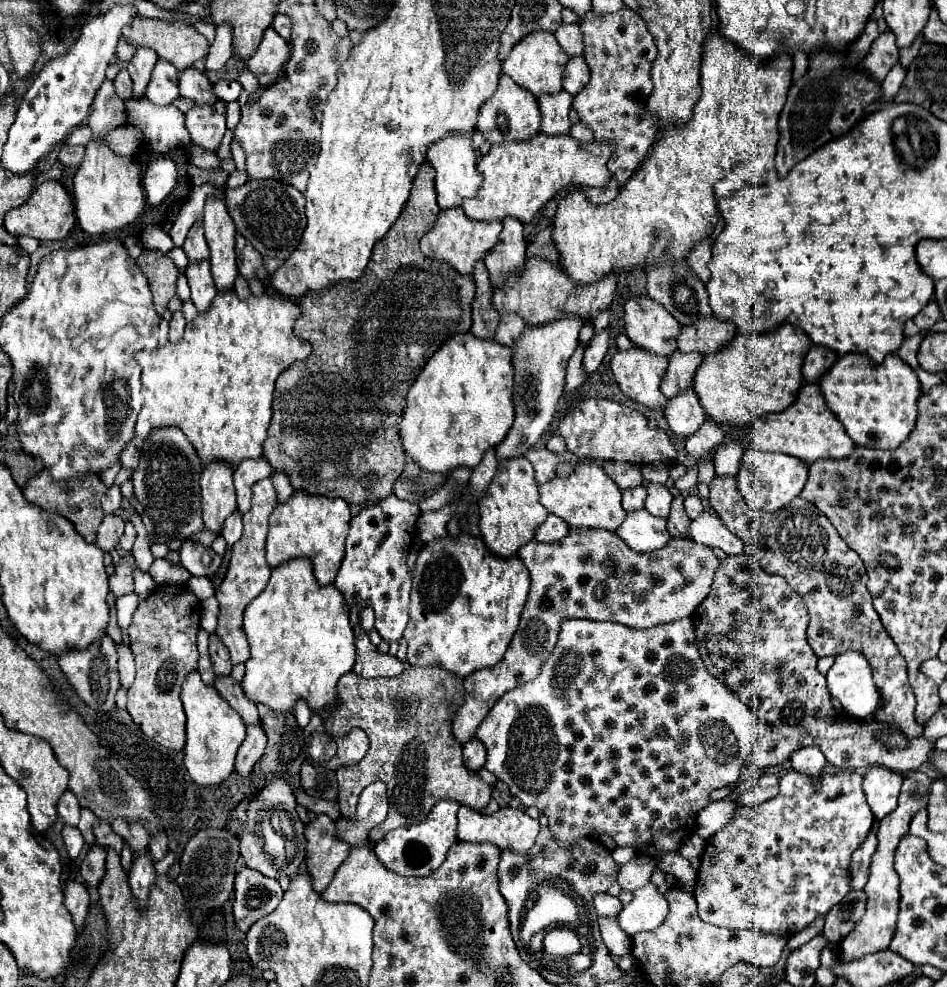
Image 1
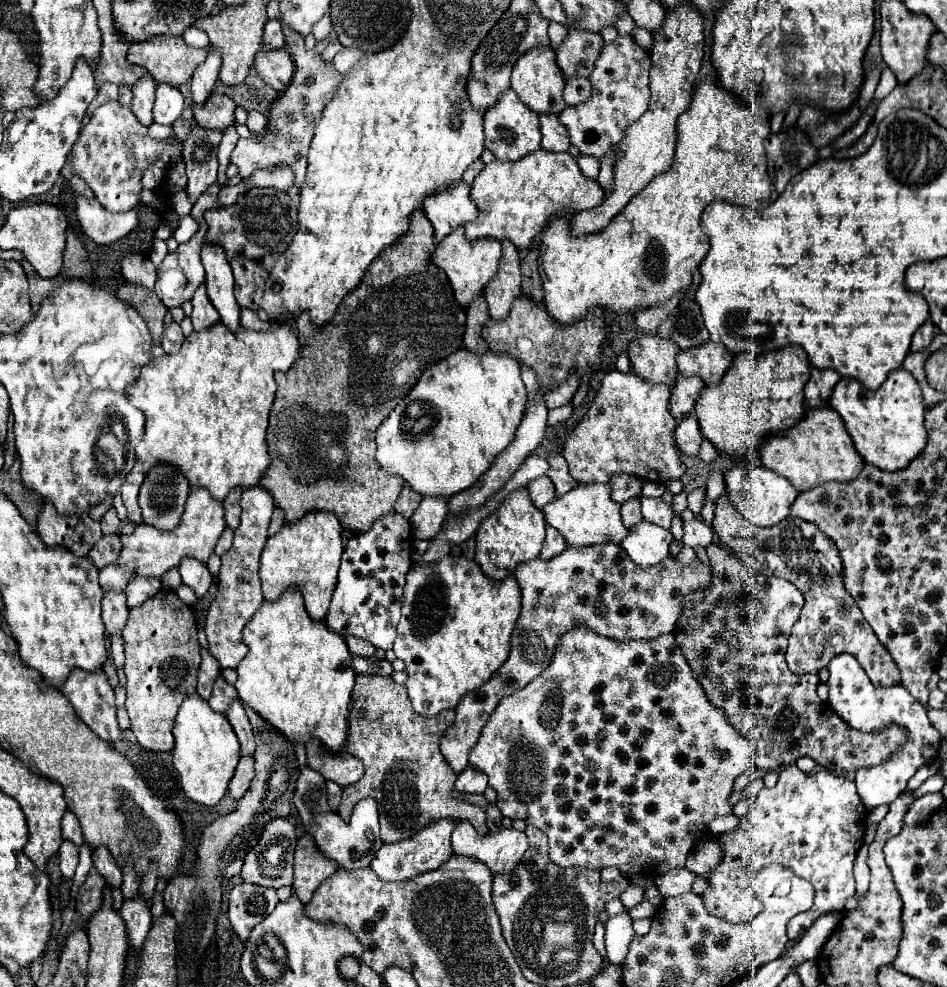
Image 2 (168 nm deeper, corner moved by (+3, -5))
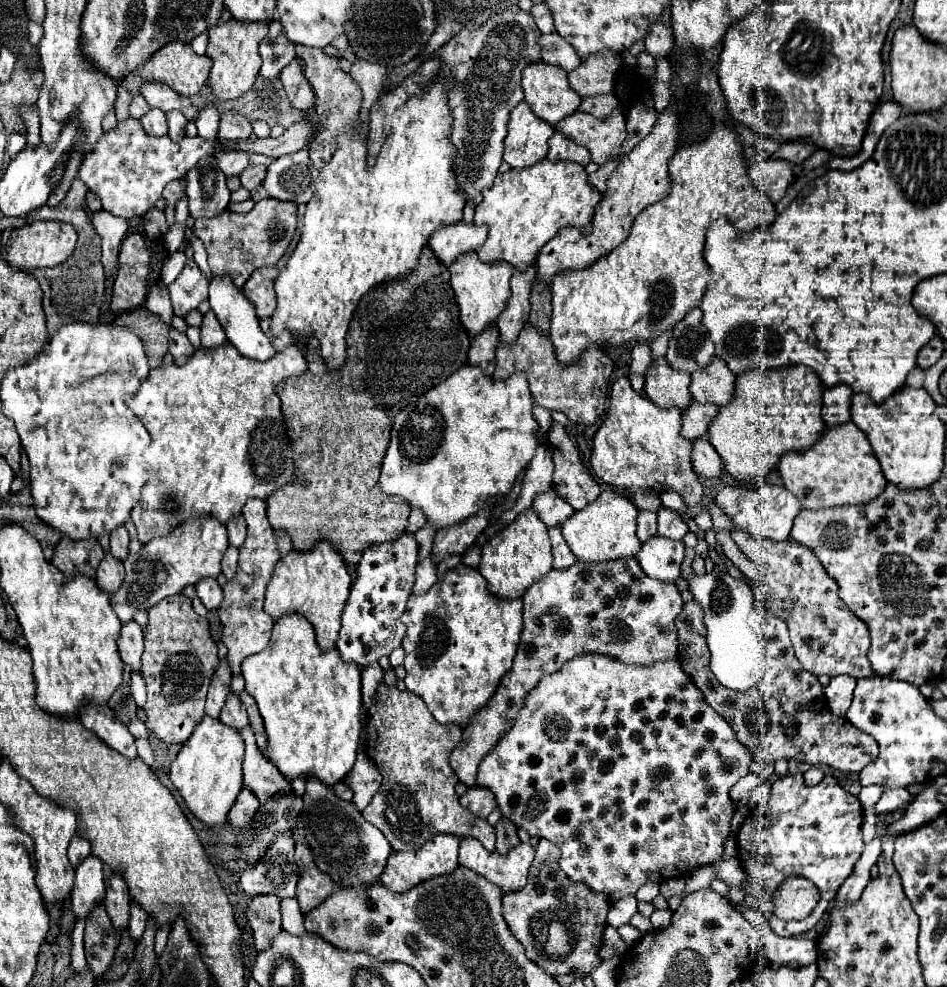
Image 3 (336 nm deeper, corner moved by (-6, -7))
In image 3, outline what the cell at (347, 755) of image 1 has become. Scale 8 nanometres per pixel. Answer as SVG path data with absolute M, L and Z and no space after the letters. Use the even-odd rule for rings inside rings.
M360 752L358 758L356 758L356 764L352 768L352 772L346 776L346 782L354 790L352 802L360 810L364 810L370 804L370 800L374 798L374 794L378 792L380 782L382 782L382 776L380 776L376 764L368 758L368 754Z

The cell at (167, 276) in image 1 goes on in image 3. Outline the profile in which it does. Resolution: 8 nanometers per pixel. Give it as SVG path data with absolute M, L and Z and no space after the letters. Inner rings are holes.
M138 308L134 312L118 314L114 324L126 326L140 336L150 368L162 366L162 358L168 352L168 326L160 318L150 314L146 308Z

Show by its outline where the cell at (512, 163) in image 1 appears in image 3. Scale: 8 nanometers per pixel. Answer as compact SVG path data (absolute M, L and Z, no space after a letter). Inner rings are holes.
M550 160L504 172L498 176L492 194L482 190L482 196L484 200L476 206L474 224L486 224L488 238L482 250L478 250L478 258L482 262L508 262L522 272L534 264L538 250L558 230L574 226L582 234L588 234L594 208L602 200L602 196L590 186L584 166L574 162L552 164Z

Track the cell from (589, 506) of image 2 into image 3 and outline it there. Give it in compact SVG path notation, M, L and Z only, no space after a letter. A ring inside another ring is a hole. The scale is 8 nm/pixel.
M602 492L590 506L574 512L560 528L562 536L580 562L602 562L636 556L640 542L636 536L638 508L618 492Z

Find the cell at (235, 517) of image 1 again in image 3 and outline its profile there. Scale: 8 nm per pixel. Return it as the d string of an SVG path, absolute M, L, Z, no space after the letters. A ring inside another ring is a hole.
M228 548L224 558L222 558L222 574L232 580L234 574L236 574L236 566L238 566L238 548Z

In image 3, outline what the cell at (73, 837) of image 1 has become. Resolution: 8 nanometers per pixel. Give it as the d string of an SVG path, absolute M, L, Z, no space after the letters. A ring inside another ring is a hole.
M88 856L76 868L76 884L72 890L72 910L74 916L86 918L96 904L104 900L106 884L102 874L102 862L96 856Z

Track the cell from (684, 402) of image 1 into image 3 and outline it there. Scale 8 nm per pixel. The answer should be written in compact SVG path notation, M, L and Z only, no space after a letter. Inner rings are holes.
M706 438L694 442L692 468L700 478L718 478L722 472L722 460Z

